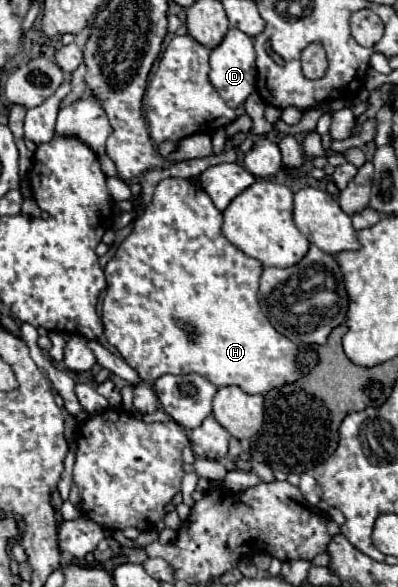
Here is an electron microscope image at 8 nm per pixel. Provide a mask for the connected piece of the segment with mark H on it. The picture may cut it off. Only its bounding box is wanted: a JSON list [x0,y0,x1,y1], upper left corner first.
[102,177,302,393]

